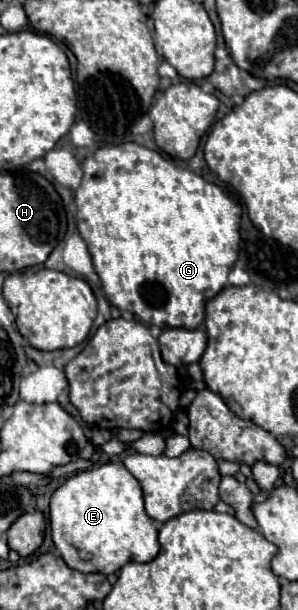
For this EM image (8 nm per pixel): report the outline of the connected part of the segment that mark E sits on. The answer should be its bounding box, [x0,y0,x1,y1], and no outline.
[49,463,159,575]

